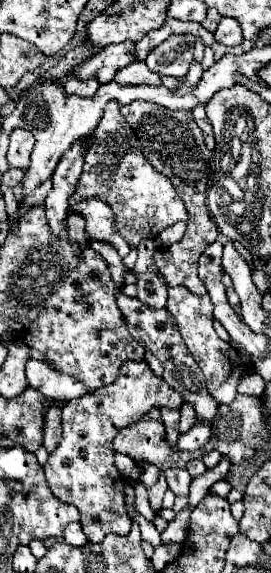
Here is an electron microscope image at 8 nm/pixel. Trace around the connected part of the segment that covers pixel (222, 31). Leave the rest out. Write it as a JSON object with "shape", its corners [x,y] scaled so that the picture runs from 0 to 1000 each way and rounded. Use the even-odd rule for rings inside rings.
{"shape":[[[823,28],[815,38],[808,38],[808,45],[801,45],[801,52],[793,52],[793,66],[801,66],[801,73],[815,73],[815,77],[830,77],[830,80],[867,80],[867,77],[882,77],[882,73],[897,70],[882,38],[867,38],[867,31]]]}

